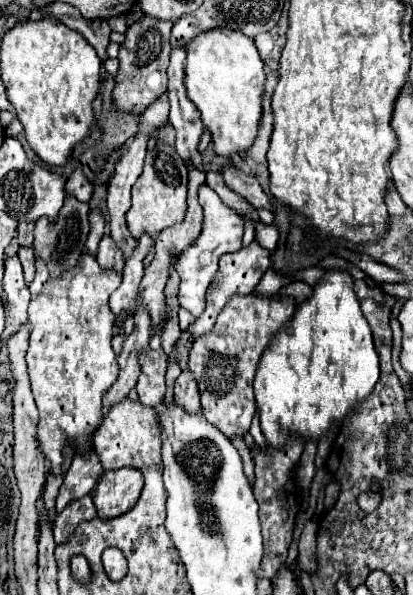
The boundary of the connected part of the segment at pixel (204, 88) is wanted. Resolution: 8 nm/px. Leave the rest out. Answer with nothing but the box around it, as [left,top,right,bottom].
[186,26,266,158]

